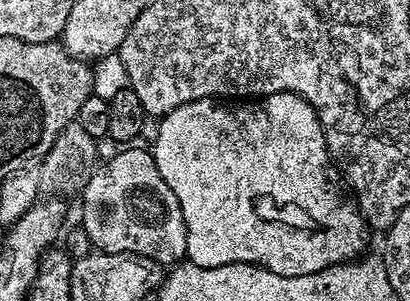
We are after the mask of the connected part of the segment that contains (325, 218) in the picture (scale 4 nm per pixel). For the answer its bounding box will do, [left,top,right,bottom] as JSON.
[152,93,368,277]

